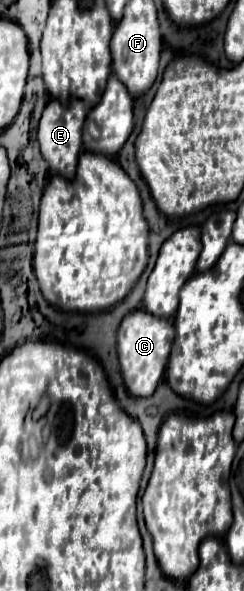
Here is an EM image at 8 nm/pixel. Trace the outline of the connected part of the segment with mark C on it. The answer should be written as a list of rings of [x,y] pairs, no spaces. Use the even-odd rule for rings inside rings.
[[[137,309],[123,319],[117,333],[117,351],[125,387],[133,397],[151,397],[155,393],[159,381],[163,379],[173,339],[175,329],[169,319],[159,319],[143,309]]]

